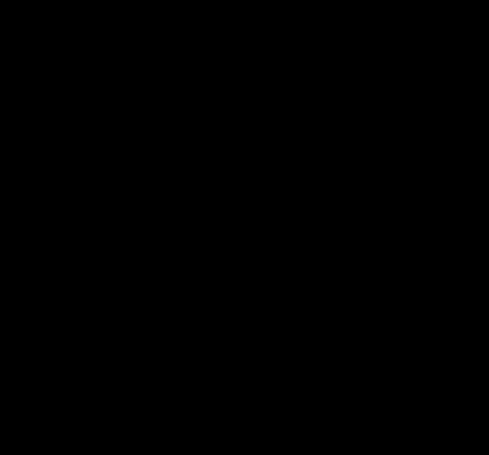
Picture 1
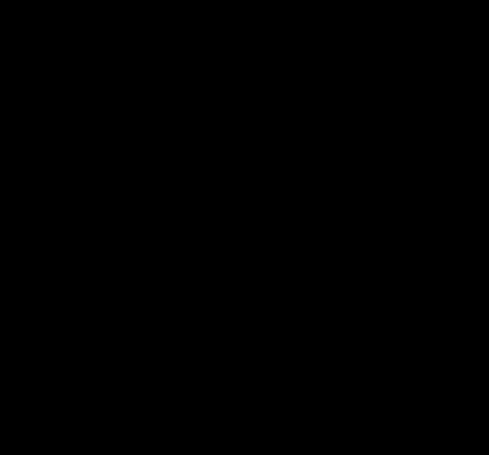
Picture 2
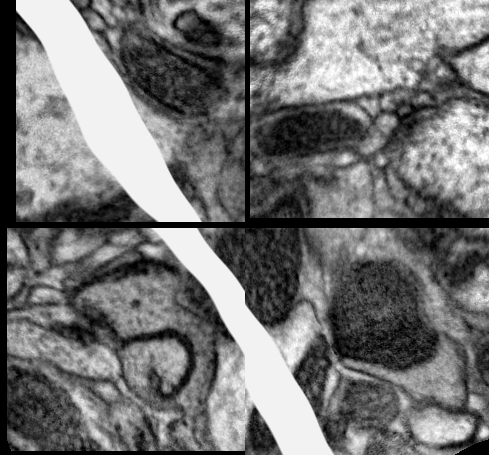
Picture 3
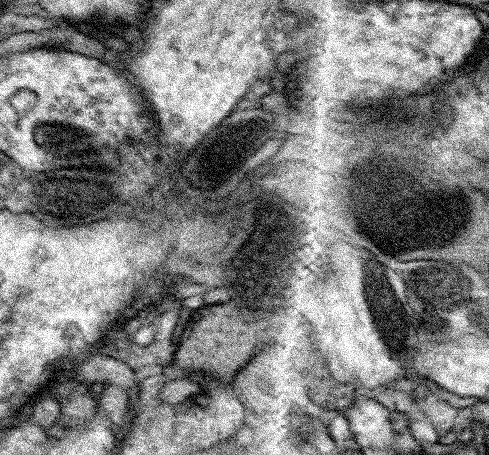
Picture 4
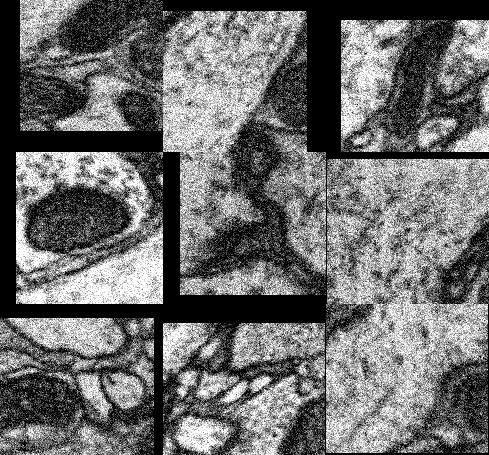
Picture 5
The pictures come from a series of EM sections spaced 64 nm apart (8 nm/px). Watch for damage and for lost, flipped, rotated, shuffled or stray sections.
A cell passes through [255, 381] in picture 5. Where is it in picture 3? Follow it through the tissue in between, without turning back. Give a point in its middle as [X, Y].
[56, 316]

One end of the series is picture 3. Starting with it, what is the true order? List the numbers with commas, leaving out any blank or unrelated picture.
3, 4, 5

